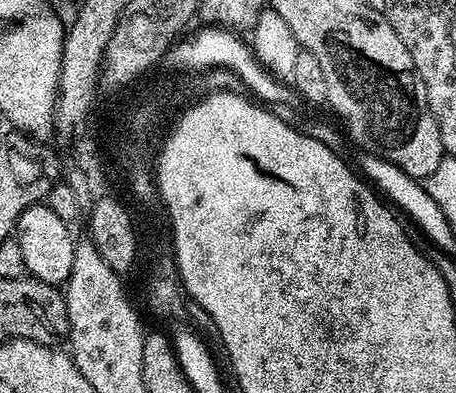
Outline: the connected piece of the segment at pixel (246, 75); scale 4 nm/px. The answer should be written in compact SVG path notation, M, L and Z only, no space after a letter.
M206 26L202 30L202 33L197 33L194 37L186 36L184 39L178 40L173 48L169 50L167 61L170 61L177 69L228 69L233 77L241 73L237 81L242 86L246 85L250 89L248 92L258 102L262 97L269 97L269 100L265 103L269 107L298 104L299 98L296 89L286 84L284 80L274 77L257 60L257 55L252 48L246 42L245 45L241 42L244 40L236 32L220 29L217 26Z

